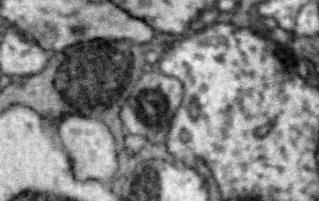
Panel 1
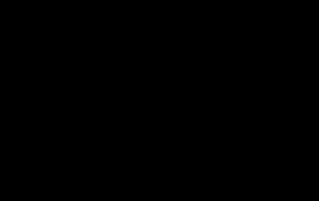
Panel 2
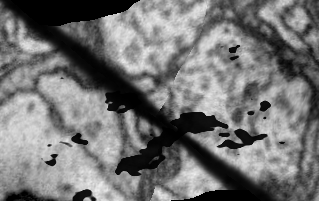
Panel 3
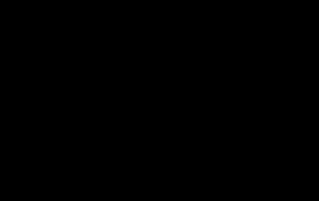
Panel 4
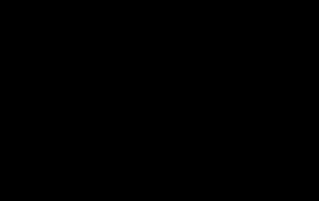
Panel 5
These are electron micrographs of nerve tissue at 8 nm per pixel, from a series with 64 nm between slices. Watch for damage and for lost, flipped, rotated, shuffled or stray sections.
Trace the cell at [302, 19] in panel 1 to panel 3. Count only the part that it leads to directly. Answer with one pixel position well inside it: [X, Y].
[298, 19]

